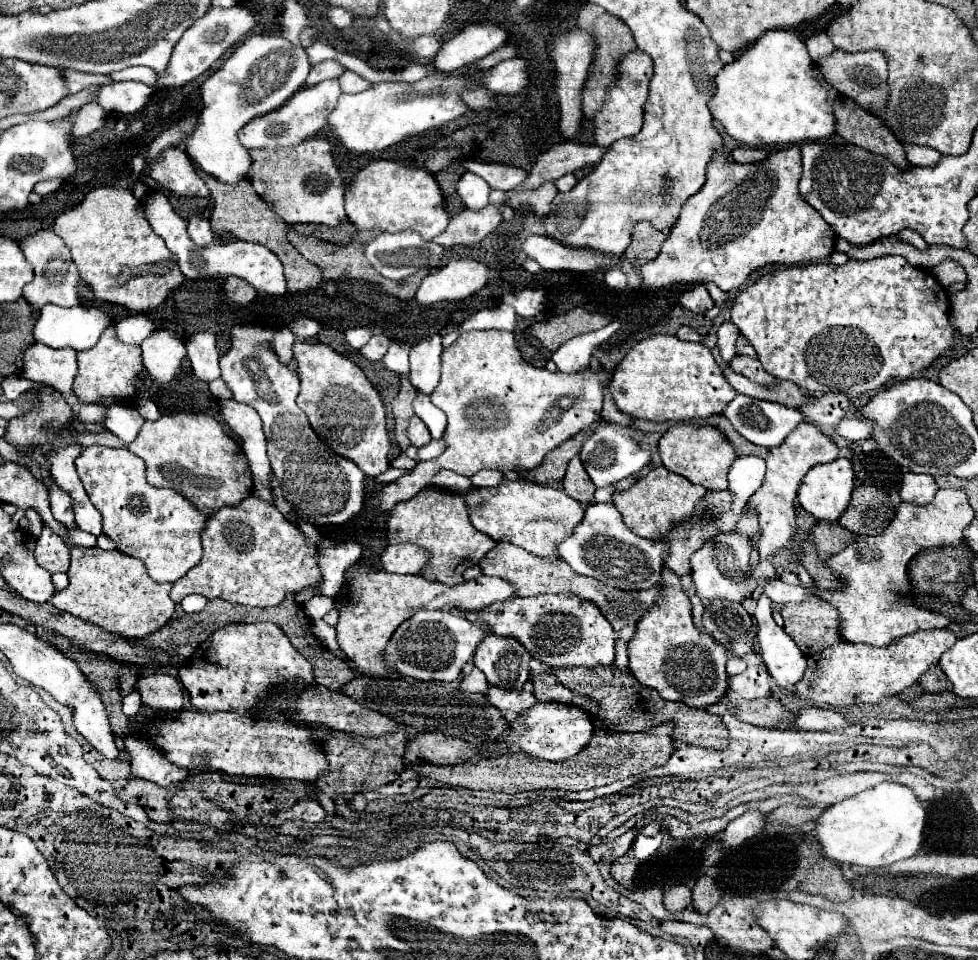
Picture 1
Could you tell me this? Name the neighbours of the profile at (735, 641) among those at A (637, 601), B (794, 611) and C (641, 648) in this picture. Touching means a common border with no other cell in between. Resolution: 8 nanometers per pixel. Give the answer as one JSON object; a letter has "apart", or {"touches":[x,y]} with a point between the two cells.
{"A":"apart","B":"apart","C":{"touches":[716,640]}}

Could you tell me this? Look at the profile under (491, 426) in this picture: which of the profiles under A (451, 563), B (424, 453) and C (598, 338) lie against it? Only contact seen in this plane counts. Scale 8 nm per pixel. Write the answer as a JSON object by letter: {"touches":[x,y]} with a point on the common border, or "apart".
{"A":{"touches":[410,498]},"B":{"touches":[439,455]},"C":{"touches":[573,374]}}

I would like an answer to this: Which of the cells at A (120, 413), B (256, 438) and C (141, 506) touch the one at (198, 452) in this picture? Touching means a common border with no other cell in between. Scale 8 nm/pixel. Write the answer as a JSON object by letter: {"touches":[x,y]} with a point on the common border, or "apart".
{"A":{"touches":[137,433]},"B":{"touches":[245,457]},"C":{"touches":[164,487]}}

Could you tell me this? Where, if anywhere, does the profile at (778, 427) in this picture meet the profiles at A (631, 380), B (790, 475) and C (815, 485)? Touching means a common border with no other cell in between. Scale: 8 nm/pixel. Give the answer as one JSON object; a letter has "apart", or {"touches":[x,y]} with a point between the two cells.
{"A":{"touches":[729,402]},"B":{"touches":[788,434]},"C":"apart"}

